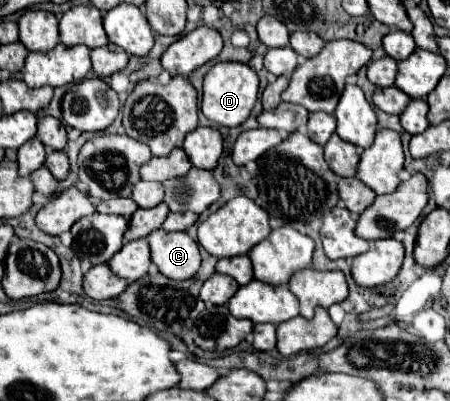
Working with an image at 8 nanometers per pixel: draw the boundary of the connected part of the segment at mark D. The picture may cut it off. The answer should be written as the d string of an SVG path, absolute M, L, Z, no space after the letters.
M227 61L227 63L215 63L205 79L203 79L203 101L201 101L201 111L207 119L215 121L217 125L225 125L225 127L237 127L241 125L255 101L257 101L257 91L259 89L259 79L255 75L255 71L245 65L245 63L237 63L237 61Z

